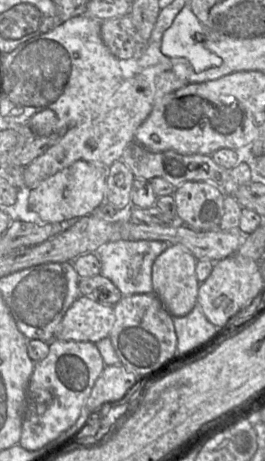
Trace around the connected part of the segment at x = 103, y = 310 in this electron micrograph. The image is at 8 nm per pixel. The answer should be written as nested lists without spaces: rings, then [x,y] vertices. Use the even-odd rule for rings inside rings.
[[[80,296],[65,313],[54,339],[95,344],[109,338],[114,322],[114,306]]]

